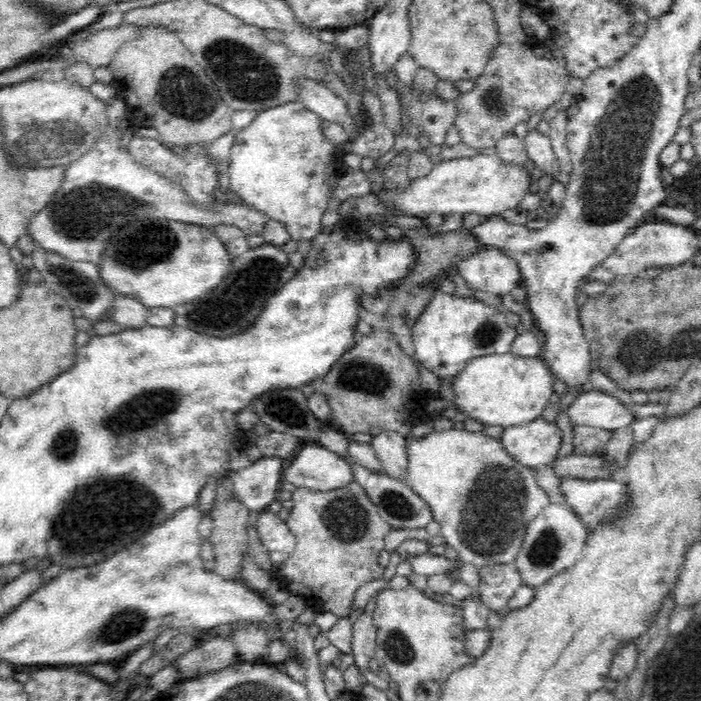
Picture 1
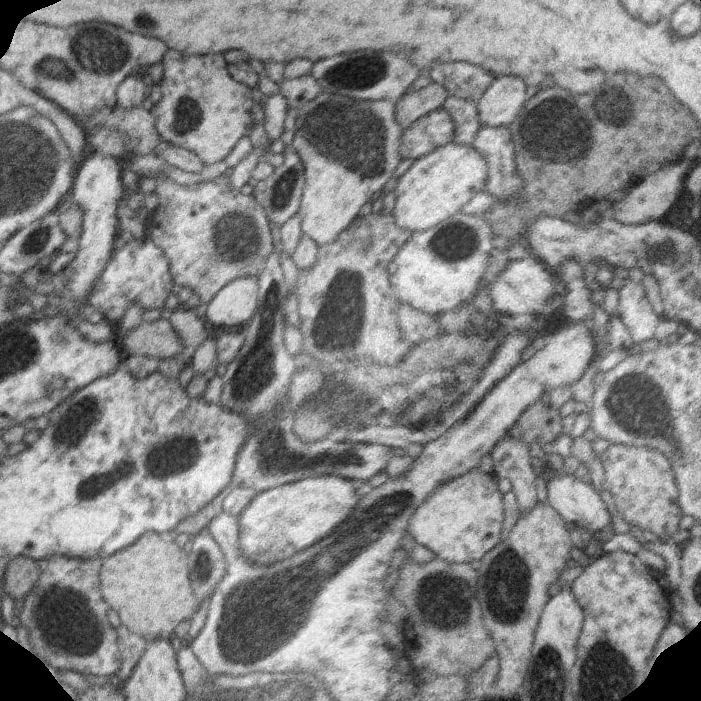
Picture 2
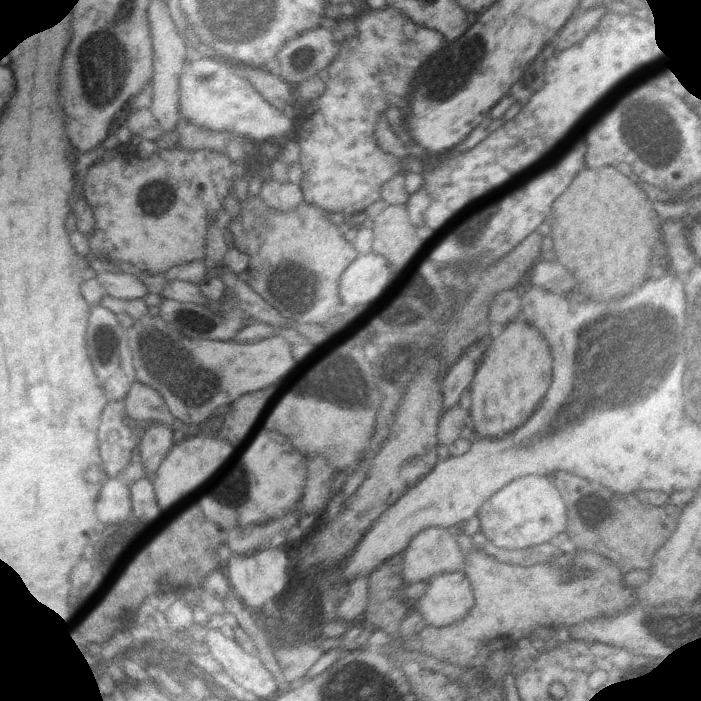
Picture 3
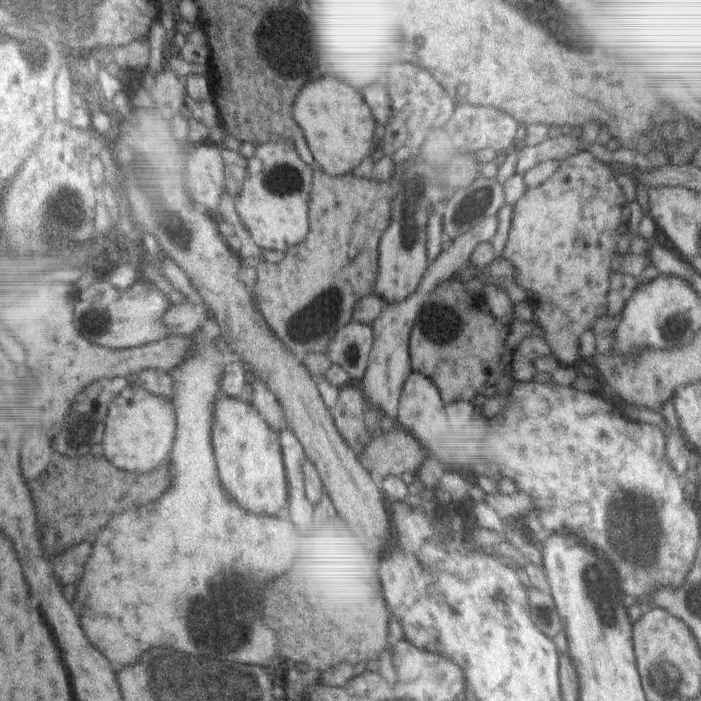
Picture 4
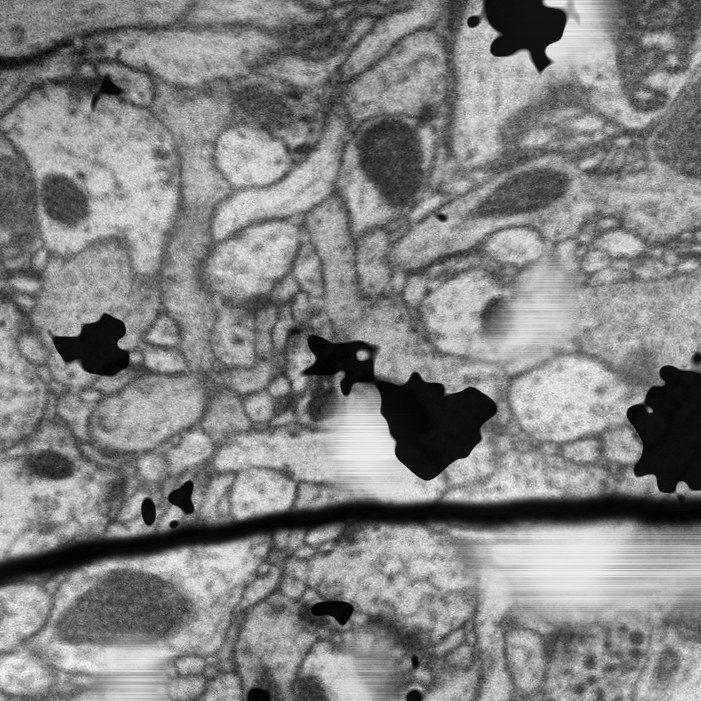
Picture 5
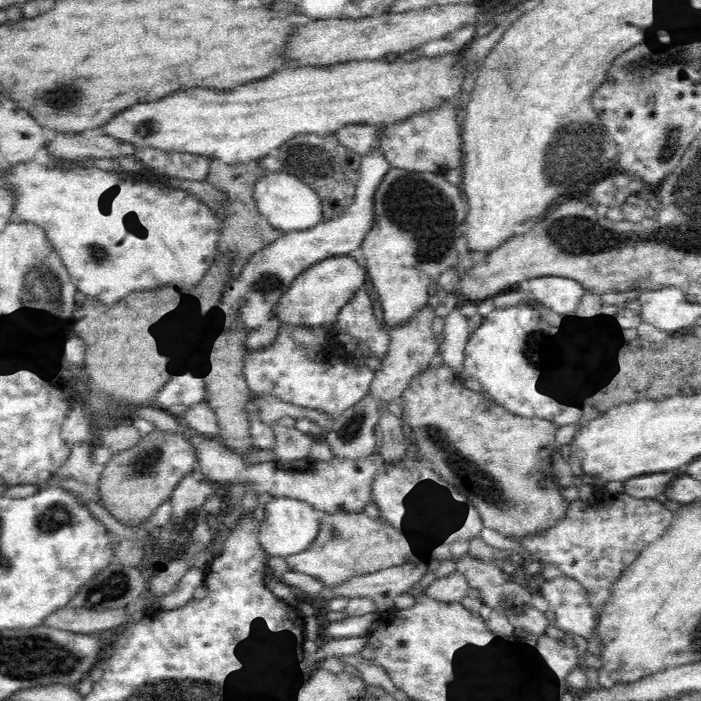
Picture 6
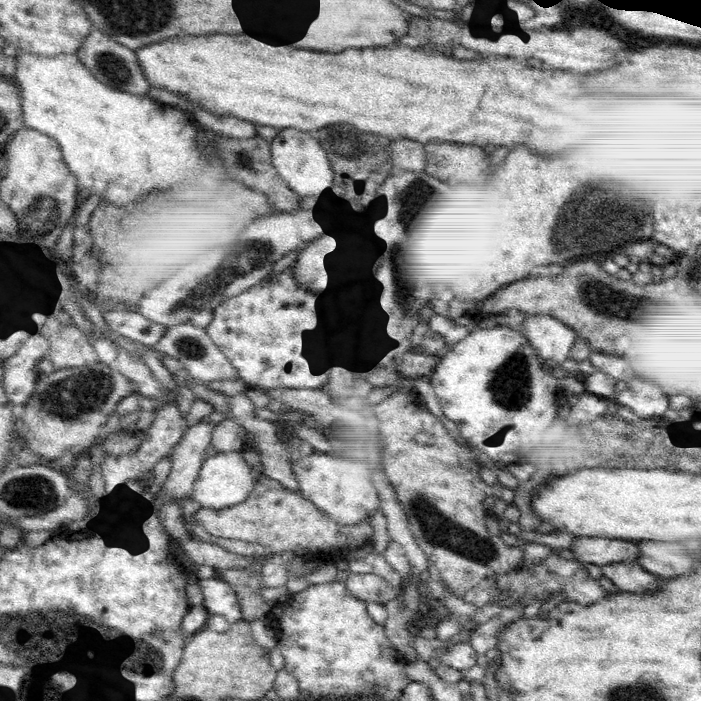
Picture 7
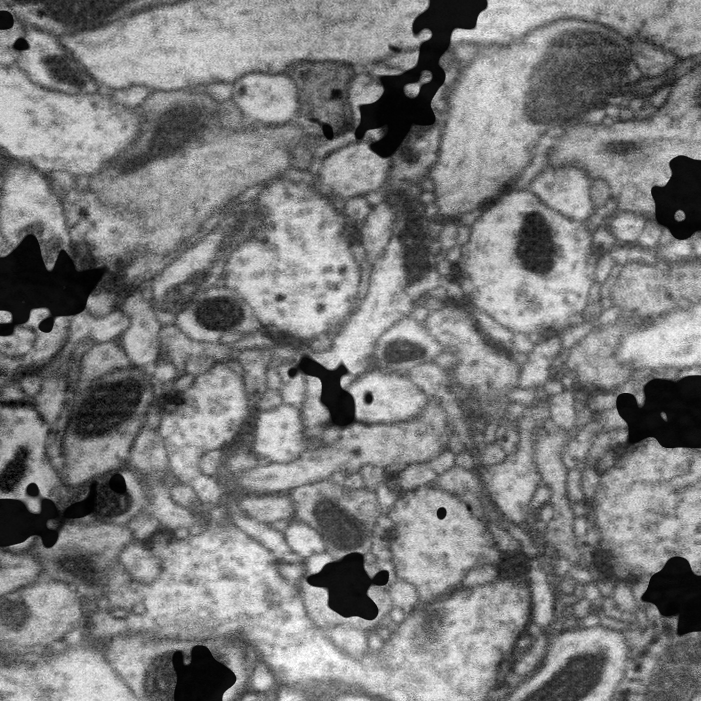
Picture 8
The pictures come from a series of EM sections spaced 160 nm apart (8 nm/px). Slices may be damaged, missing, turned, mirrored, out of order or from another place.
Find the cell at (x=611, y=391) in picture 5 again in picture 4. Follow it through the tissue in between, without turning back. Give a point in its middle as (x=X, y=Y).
(x=339, y=123)

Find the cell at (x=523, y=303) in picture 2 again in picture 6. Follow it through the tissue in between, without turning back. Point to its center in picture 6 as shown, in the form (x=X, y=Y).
(x=563, y=296)

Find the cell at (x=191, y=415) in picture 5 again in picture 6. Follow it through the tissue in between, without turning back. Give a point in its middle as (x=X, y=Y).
(x=135, y=483)

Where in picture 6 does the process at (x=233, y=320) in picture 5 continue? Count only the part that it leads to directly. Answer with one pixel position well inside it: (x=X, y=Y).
(x=274, y=408)

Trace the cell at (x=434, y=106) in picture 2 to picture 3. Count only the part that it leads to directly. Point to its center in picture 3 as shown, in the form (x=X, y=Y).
(x=143, y=404)

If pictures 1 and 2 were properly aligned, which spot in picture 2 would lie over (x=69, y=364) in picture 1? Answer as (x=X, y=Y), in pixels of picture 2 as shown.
(x=144, y=536)

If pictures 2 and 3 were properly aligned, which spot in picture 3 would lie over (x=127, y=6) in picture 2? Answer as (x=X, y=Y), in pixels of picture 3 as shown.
(x=53, y=95)

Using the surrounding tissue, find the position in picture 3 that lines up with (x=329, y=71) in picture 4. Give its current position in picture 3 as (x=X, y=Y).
(x=140, y=520)

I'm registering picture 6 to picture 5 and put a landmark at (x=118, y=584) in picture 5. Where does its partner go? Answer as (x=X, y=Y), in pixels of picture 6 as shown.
(x=153, y=689)

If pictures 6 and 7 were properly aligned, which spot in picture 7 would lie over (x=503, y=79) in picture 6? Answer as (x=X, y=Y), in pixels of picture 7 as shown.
(x=552, y=119)

